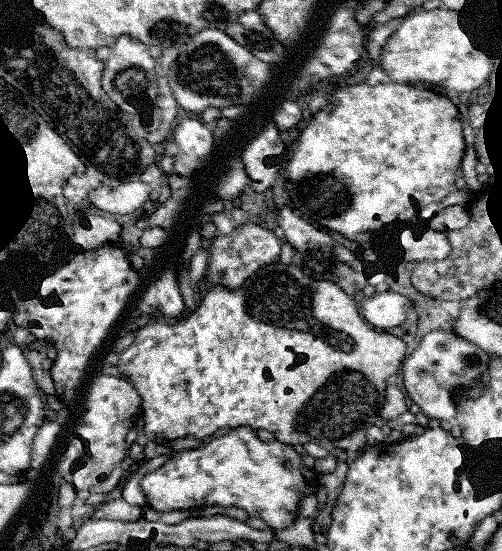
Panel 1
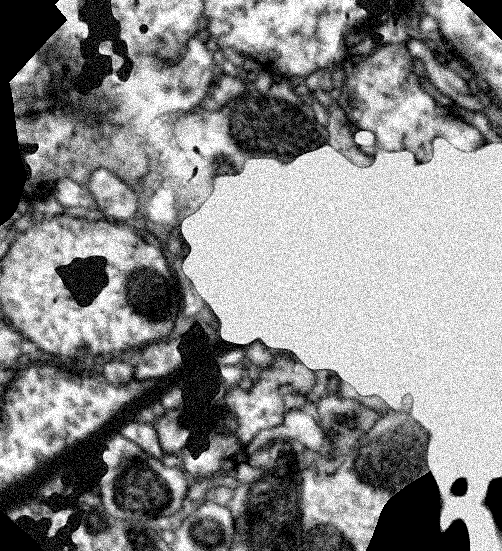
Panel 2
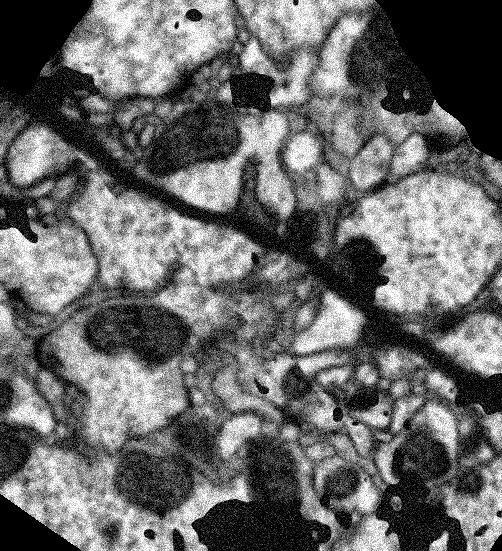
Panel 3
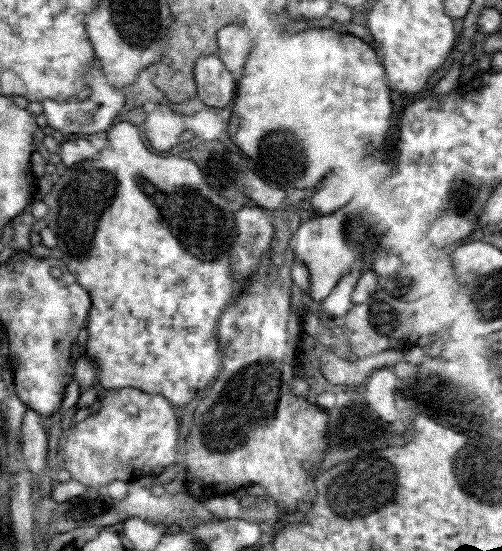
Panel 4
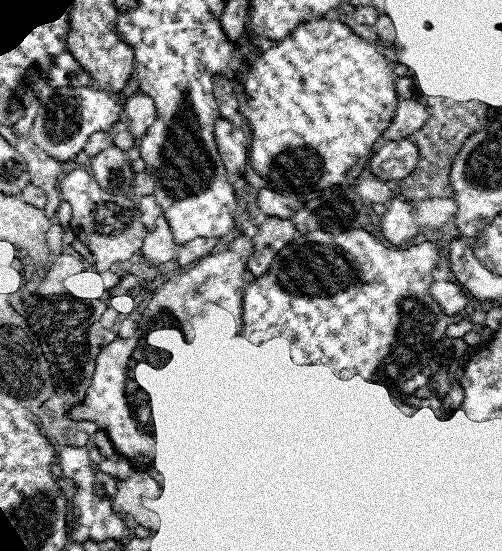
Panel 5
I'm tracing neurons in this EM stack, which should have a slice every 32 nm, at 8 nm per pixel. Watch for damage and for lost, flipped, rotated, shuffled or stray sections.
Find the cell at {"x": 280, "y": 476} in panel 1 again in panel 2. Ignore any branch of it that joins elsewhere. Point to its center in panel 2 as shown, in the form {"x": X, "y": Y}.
{"x": 382, "y": 96}

